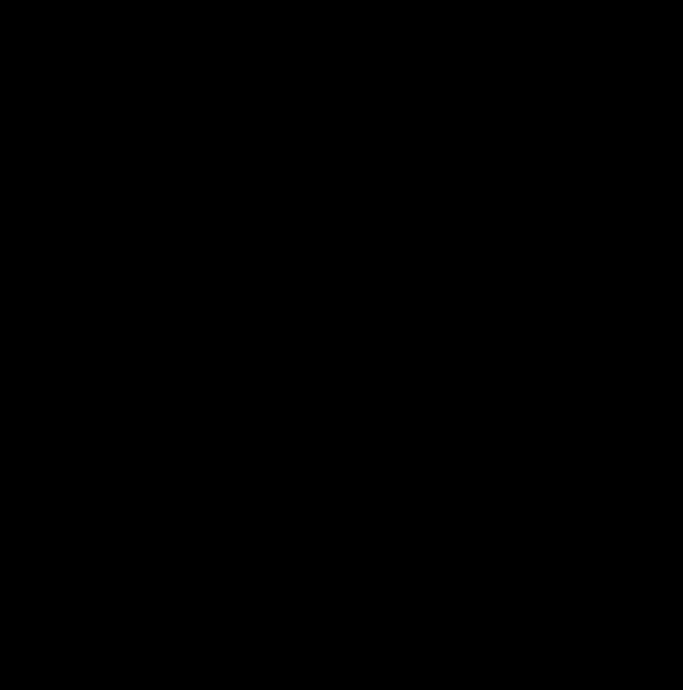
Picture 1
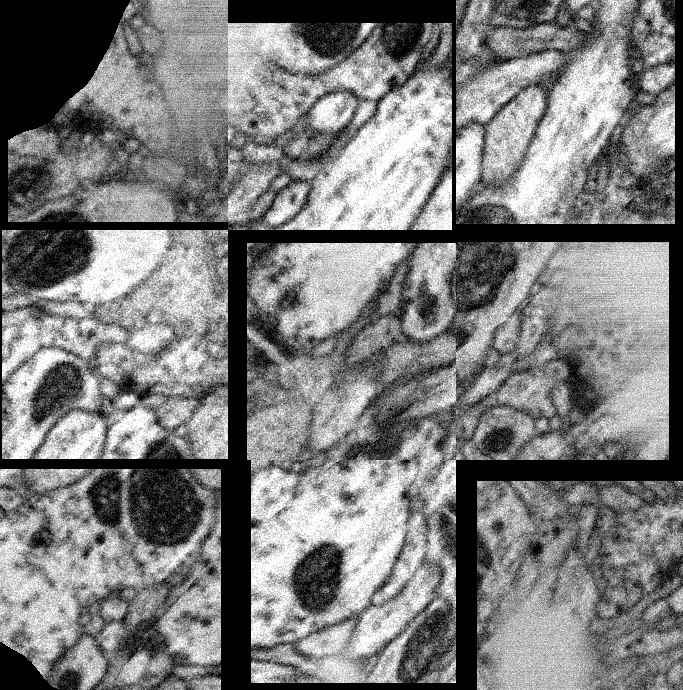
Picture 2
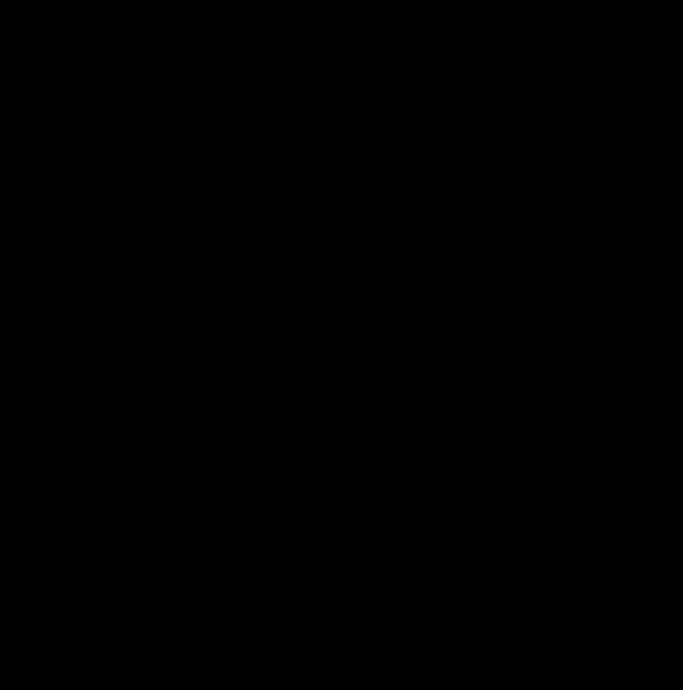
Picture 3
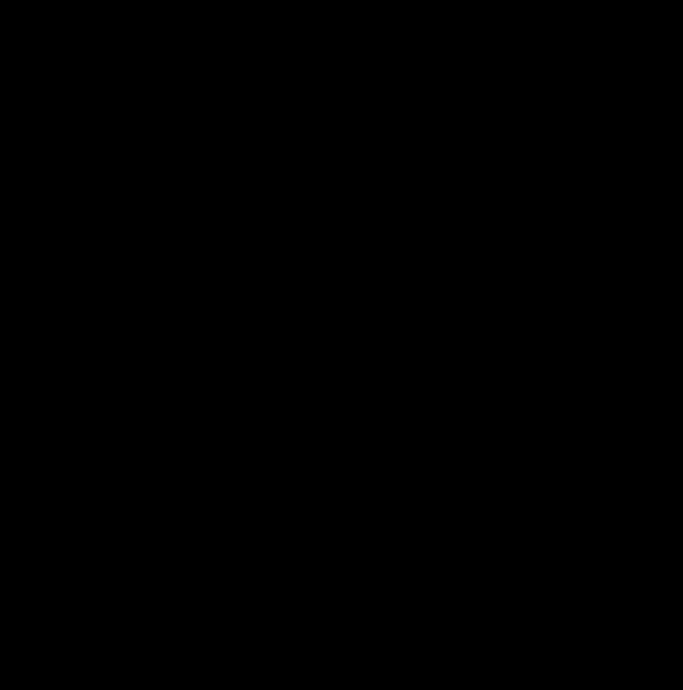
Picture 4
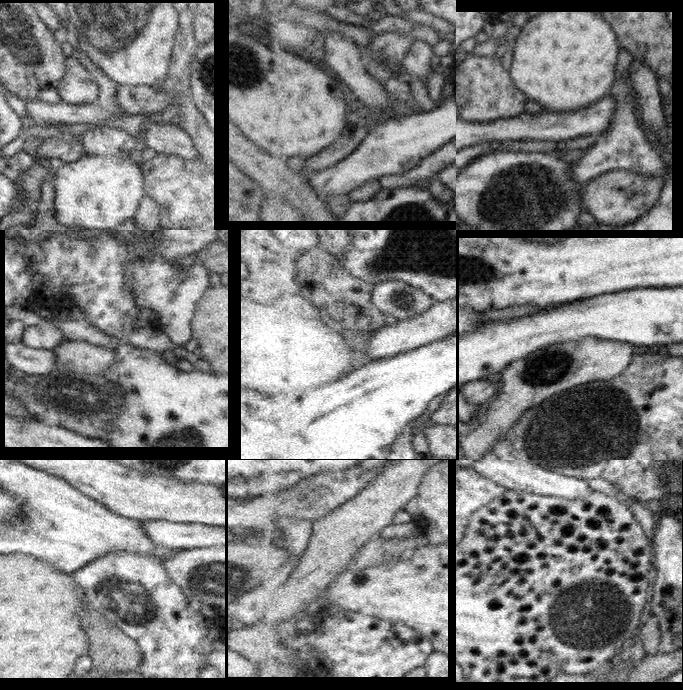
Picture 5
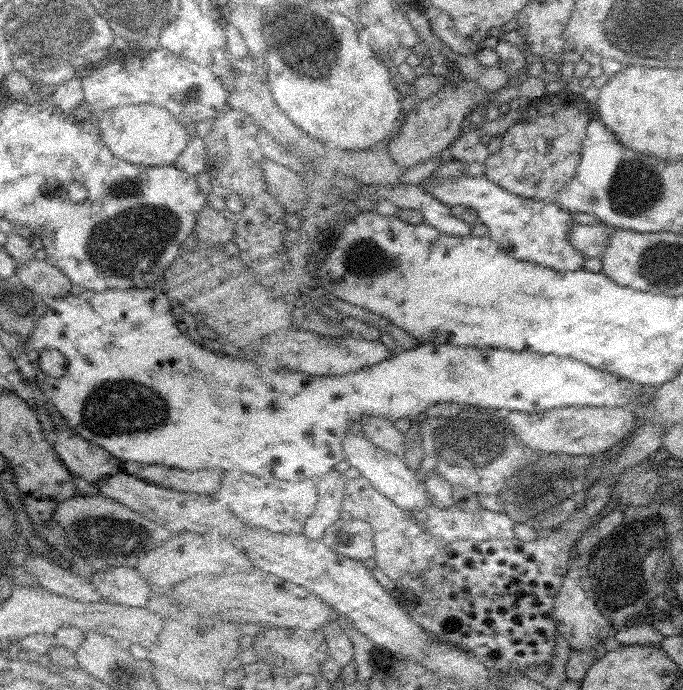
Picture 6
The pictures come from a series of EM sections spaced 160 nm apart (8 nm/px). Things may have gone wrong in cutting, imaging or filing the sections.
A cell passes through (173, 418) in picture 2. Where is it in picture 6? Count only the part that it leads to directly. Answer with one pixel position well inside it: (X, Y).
(210, 227)

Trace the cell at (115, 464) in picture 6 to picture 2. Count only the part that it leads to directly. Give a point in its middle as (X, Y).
(329, 641)

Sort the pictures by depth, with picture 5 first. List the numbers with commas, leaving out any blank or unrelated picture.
5, 6, 2

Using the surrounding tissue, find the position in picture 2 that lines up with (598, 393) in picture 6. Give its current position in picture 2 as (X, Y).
(488, 114)

